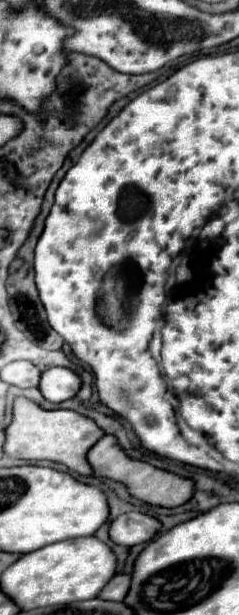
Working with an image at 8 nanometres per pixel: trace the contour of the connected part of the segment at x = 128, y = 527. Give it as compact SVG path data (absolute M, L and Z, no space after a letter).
M126 512L110 522L108 536L114 544L130 548L136 544L150 542L158 530L160 530L160 522L154 520L152 516L140 512Z

